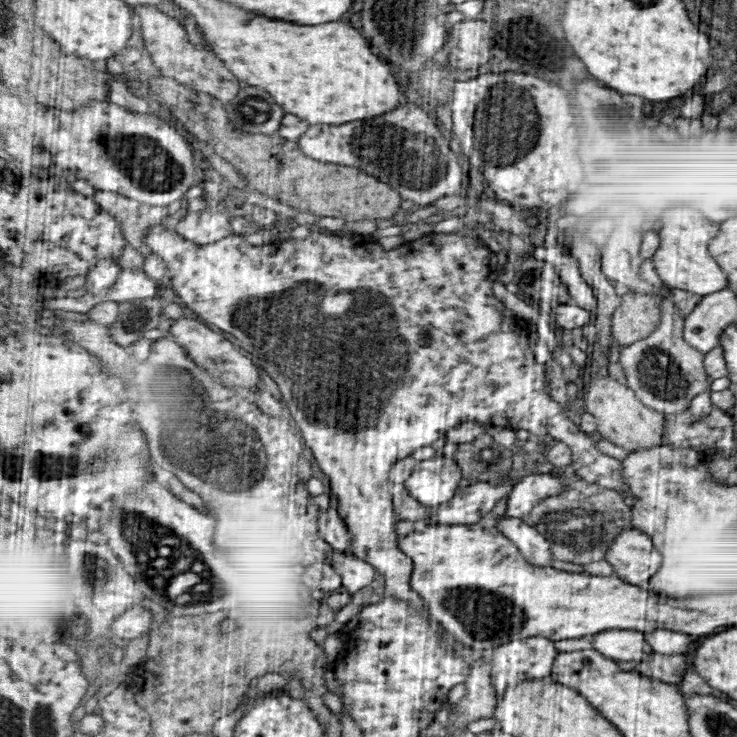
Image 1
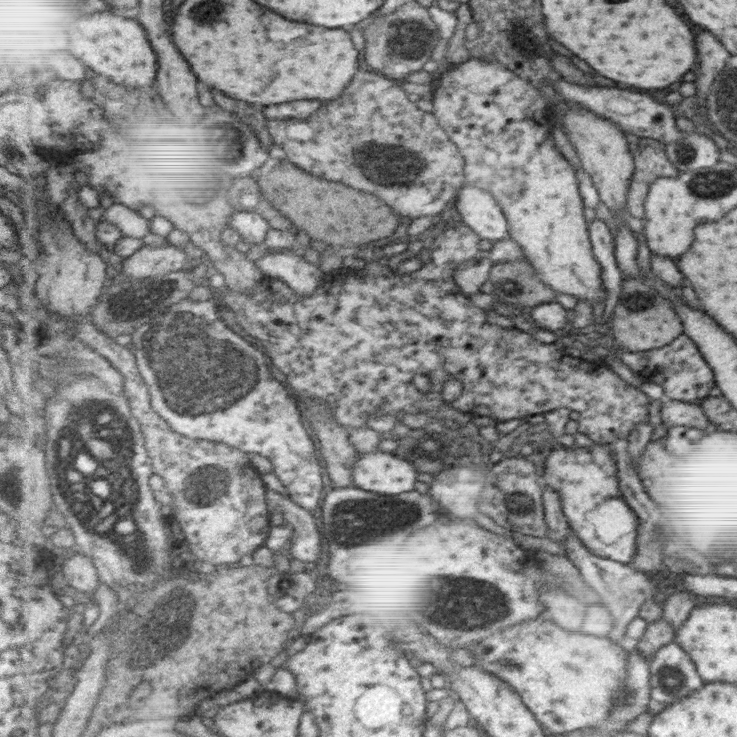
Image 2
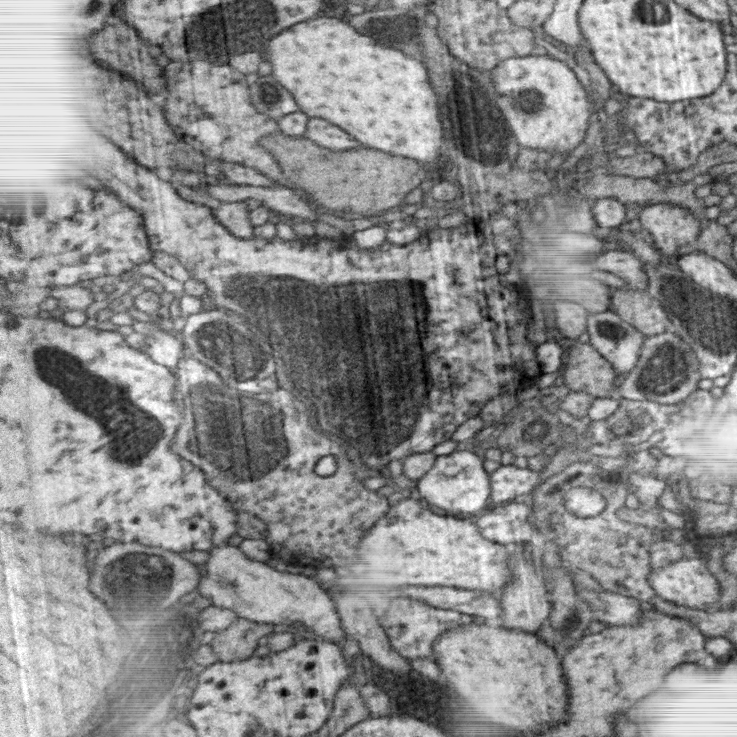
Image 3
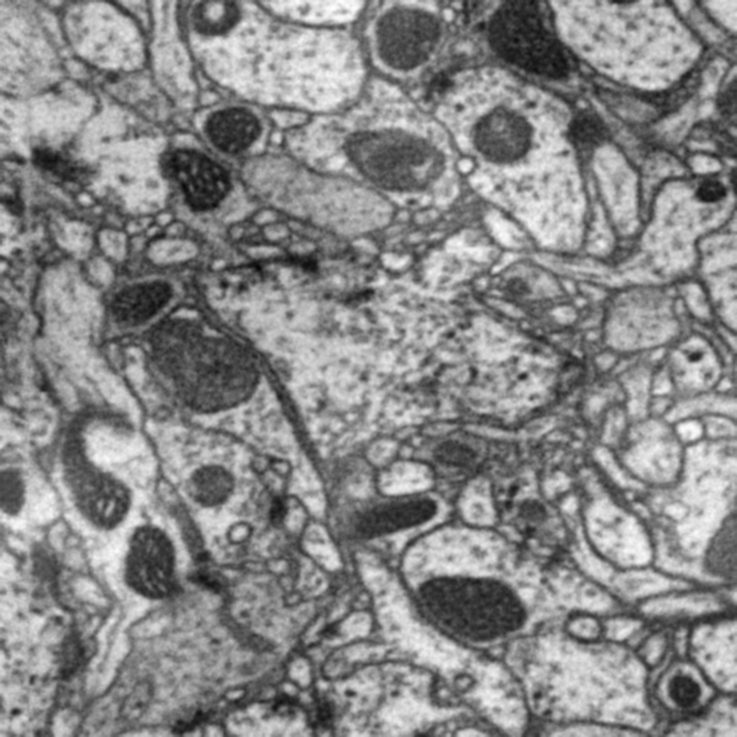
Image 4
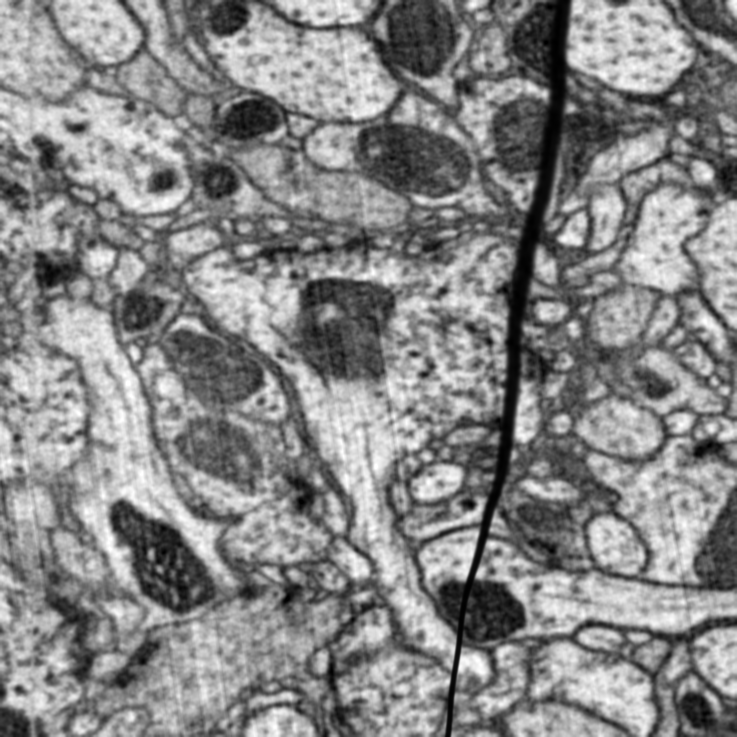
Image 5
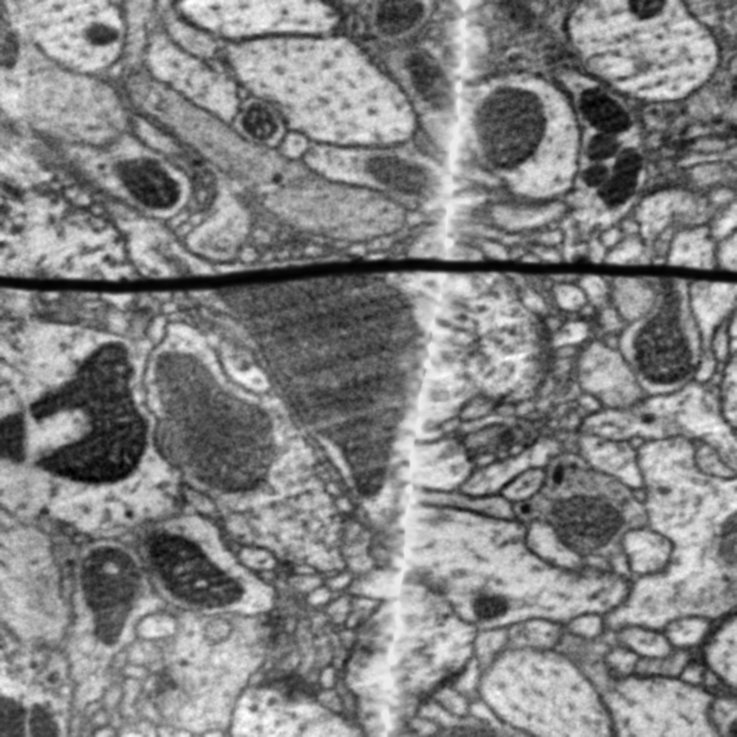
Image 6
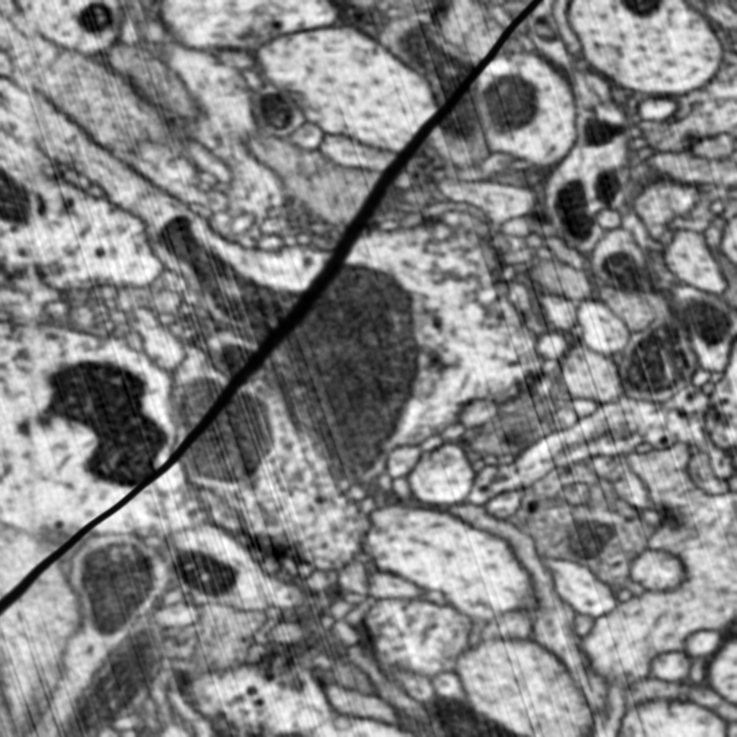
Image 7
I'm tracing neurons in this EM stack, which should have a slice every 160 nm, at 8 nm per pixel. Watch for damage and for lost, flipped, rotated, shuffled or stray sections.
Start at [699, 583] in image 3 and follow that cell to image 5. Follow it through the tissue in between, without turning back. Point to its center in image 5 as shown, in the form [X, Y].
[616, 547]

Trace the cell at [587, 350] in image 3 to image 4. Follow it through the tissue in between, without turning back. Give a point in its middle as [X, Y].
[654, 454]

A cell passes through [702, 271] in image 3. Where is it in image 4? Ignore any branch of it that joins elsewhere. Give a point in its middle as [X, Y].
[684, 210]

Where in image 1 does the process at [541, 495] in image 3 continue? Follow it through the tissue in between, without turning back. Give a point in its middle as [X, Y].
[582, 523]

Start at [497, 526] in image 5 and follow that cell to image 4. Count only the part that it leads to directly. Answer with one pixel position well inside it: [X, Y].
[475, 499]

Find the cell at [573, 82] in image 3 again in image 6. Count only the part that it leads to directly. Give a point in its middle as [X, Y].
[525, 131]

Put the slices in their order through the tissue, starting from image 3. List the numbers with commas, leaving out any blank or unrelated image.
3, 7, 6, 1, 5, 4, 2

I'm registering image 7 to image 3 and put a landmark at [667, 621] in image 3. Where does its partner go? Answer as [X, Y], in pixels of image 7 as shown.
[664, 618]

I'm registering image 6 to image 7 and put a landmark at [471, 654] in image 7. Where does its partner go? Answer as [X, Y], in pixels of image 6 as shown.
[476, 644]

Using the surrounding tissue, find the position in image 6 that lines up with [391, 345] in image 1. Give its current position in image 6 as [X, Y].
[391, 337]

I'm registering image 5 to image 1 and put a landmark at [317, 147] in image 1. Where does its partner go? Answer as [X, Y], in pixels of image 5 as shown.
[328, 149]

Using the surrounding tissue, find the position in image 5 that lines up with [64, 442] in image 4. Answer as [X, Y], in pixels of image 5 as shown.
[69, 443]

